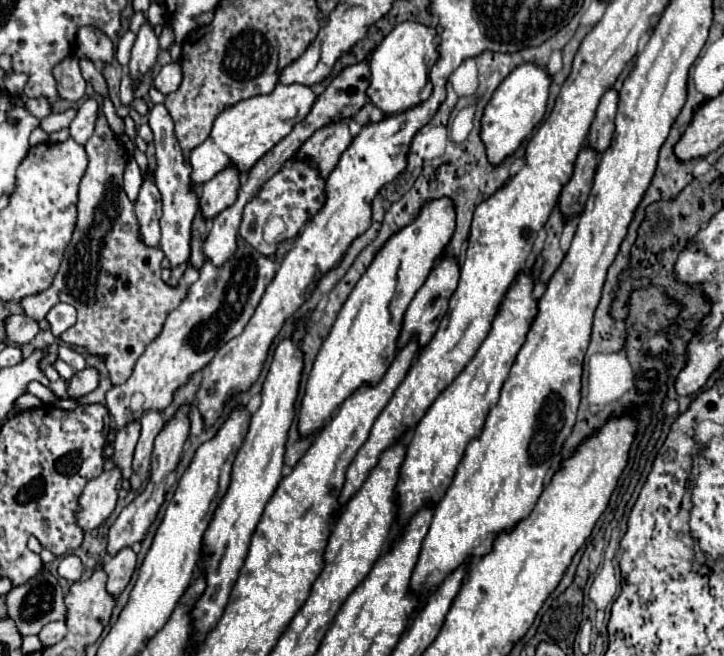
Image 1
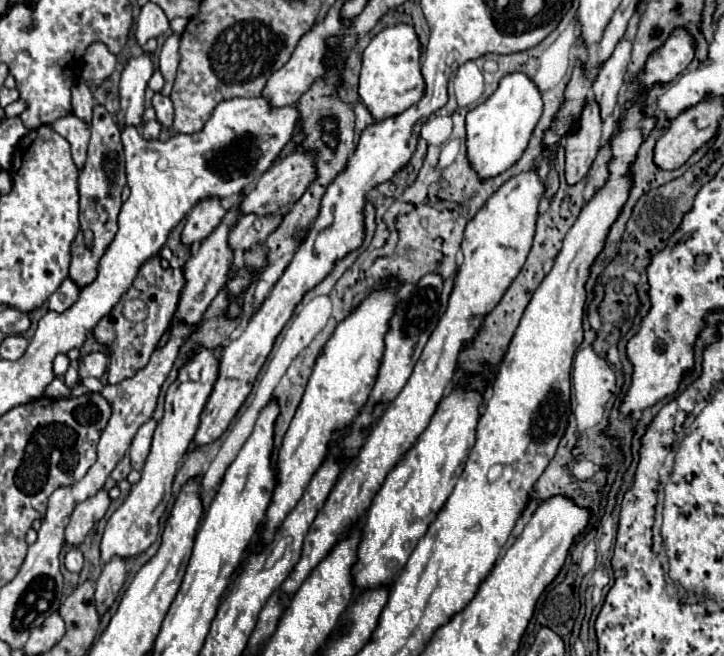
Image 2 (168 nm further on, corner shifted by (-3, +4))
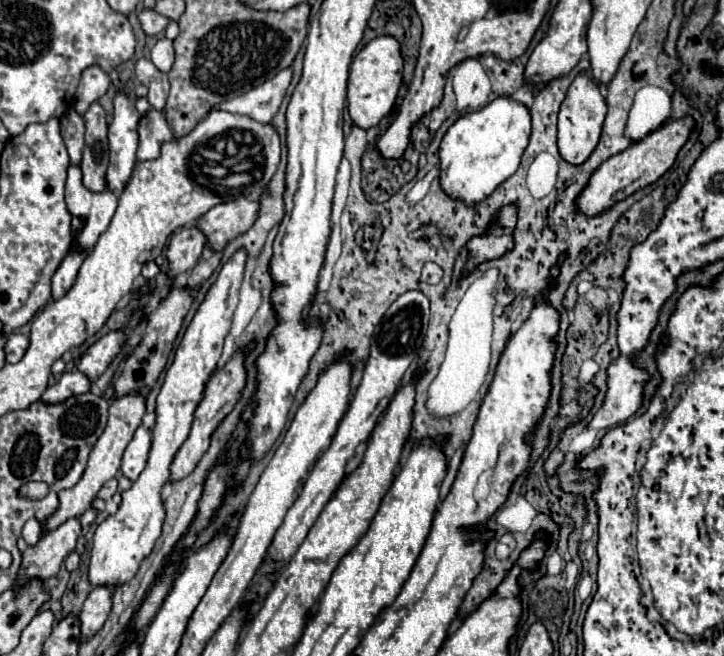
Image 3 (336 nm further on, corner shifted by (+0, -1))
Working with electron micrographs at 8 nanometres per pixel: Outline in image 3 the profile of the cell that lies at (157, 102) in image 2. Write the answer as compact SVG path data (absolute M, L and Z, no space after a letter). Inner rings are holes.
M138 59L136 61L136 77L140 79L140 83L144 83L150 89L148 103L154 109L162 111L166 107L166 97L168 97L168 91L170 91L170 83L168 83L166 73L158 71L152 61Z

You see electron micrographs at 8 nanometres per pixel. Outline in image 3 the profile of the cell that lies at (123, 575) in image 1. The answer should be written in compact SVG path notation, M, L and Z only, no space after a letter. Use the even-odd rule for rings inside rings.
M106 585L94 587L88 599L84 601L84 607L80 611L80 623L82 623L82 637L90 639L96 631L102 629L104 621L108 619L112 609L112 591Z

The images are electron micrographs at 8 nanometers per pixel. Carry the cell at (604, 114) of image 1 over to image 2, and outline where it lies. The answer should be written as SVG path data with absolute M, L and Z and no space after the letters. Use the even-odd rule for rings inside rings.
M637 4L635 14L631 16L623 38L615 46L613 54L599 66L599 74L593 80L593 94L595 94L595 100L601 106L601 116L603 118L613 114L613 110L619 102L619 90L625 86L627 64L629 64L629 58L631 58L631 46L633 46L633 38L635 38L635 32L637 32L639 18L641 18L641 14L639 14L639 4Z

